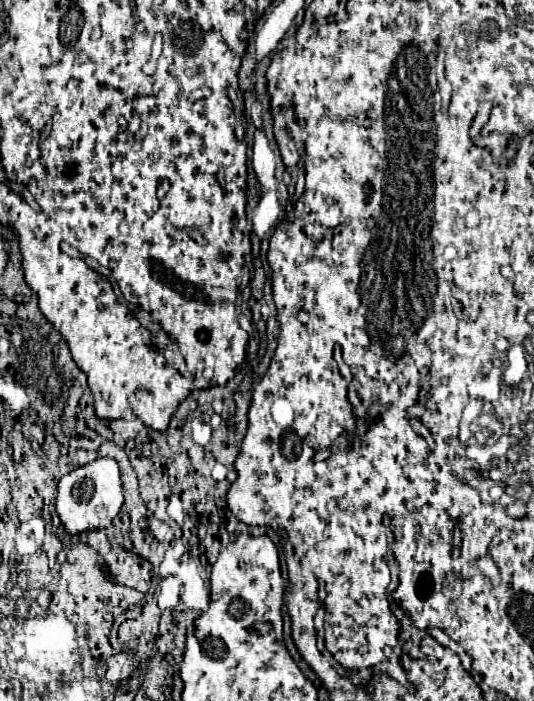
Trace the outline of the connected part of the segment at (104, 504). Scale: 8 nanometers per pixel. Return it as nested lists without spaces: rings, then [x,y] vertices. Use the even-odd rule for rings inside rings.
[[[94,459],[92,463],[64,475],[56,485],[56,515],[60,517],[66,533],[70,535],[78,535],[88,529],[106,529],[118,515],[122,503],[124,497],[120,469],[114,459]]]

